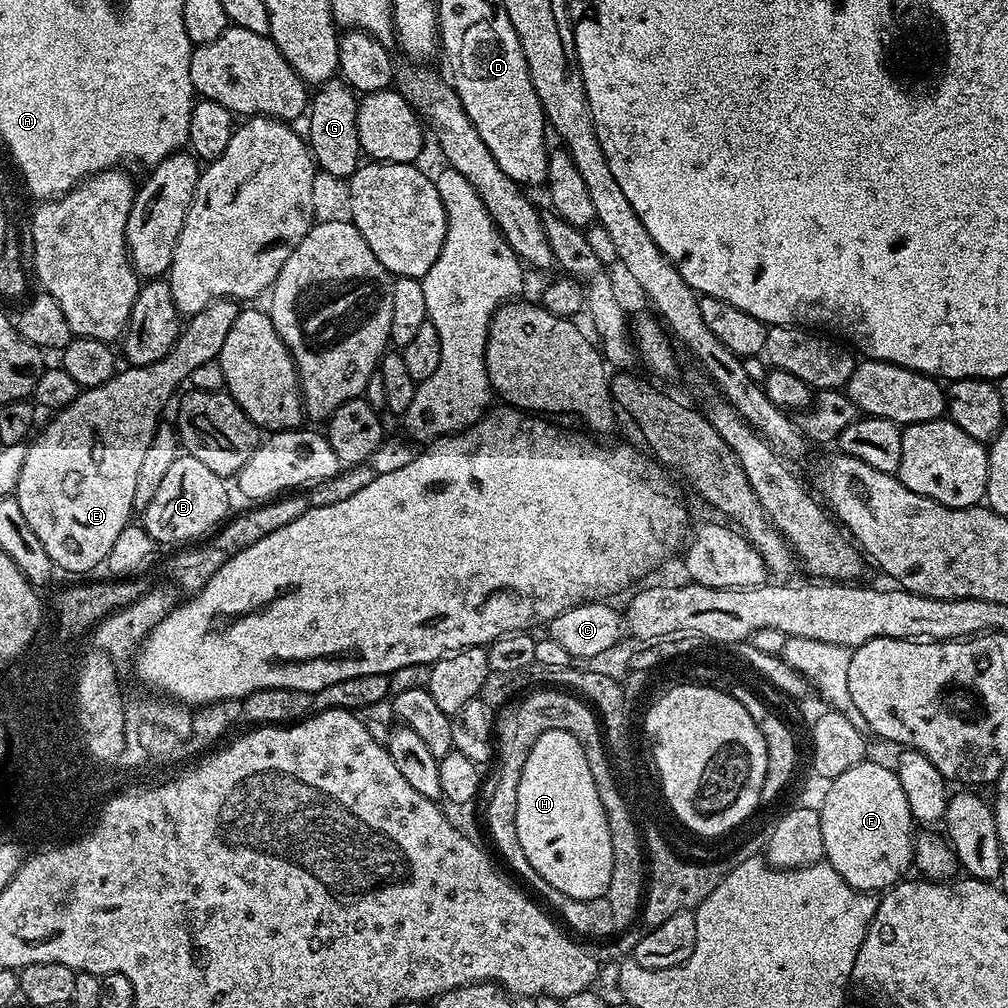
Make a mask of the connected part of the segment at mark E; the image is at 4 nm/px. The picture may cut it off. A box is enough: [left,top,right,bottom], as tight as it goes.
[14,300,242,572]

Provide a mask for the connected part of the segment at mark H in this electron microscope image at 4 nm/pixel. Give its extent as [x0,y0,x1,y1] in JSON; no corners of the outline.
[516,728,614,899]

